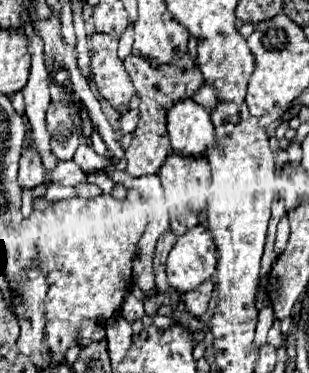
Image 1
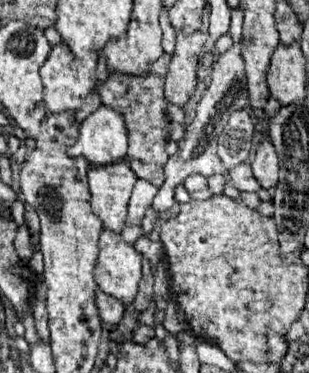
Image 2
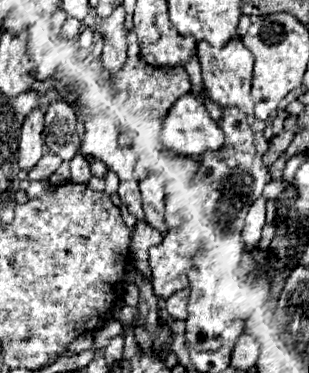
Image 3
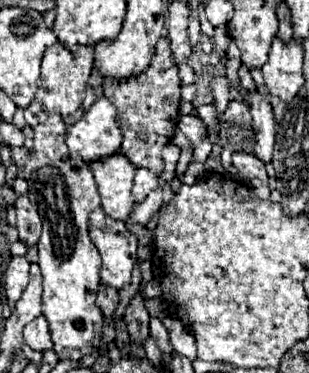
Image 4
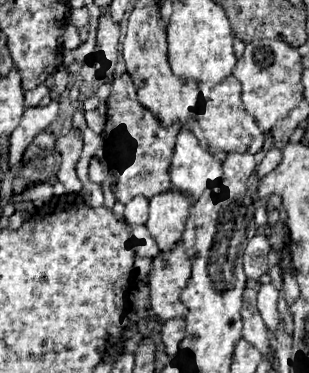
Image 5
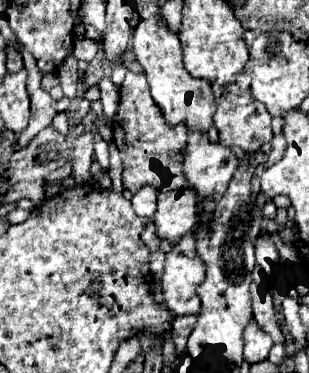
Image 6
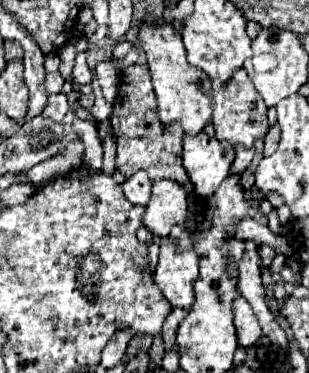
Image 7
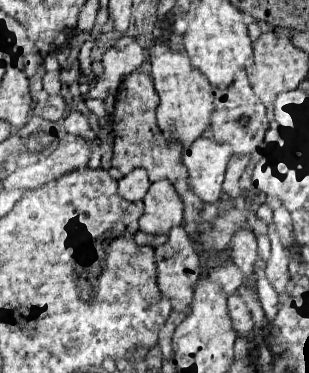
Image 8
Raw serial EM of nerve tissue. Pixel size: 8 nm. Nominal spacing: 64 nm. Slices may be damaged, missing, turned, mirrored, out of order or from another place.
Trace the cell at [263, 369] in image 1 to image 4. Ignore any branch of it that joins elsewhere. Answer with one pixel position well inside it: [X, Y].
[36, 338]

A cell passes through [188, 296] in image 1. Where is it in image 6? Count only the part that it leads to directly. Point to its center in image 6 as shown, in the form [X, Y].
[183, 325]

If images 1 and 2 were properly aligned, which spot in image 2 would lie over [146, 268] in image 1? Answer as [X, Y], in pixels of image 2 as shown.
[159, 274]

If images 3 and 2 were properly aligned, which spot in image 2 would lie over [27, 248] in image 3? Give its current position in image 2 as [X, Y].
[265, 259]

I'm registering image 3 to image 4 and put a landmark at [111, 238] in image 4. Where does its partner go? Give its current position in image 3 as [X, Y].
[175, 248]

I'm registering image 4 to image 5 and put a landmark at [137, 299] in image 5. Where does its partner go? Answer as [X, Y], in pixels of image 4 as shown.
[148, 269]

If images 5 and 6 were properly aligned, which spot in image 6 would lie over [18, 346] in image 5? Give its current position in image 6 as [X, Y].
[31, 339]

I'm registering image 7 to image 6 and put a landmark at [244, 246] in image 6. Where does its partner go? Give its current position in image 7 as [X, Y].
[239, 238]

